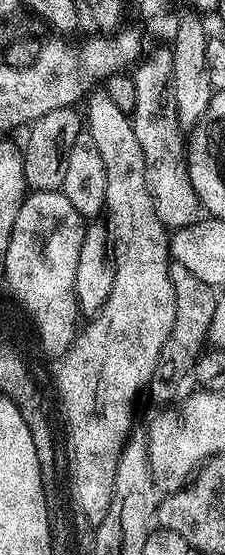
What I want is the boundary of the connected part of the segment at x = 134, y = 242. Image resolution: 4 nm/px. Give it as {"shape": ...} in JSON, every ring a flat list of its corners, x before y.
{"shape":[[94,92,89,95,84,109,84,130,92,136,92,144,100,148,104,159,104,173,108,175,105,213,110,214,109,229,112,231,112,259,115,280,112,292,101,310,81,327,69,352,57,363,62,369,62,392,70,420,70,462,74,462,74,494,82,502,82,510,90,518,108,516,108,504,112,504,112,484,116,484,116,464,120,464,120,452,126,439,135,429,134,405,149,387,160,352,172,332,176,320,176,292,172,292,170,279,170,239,162,221,156,216,152,196,148,192,144,172,144,148,136,141,131,115,118,107,114,98]]}

